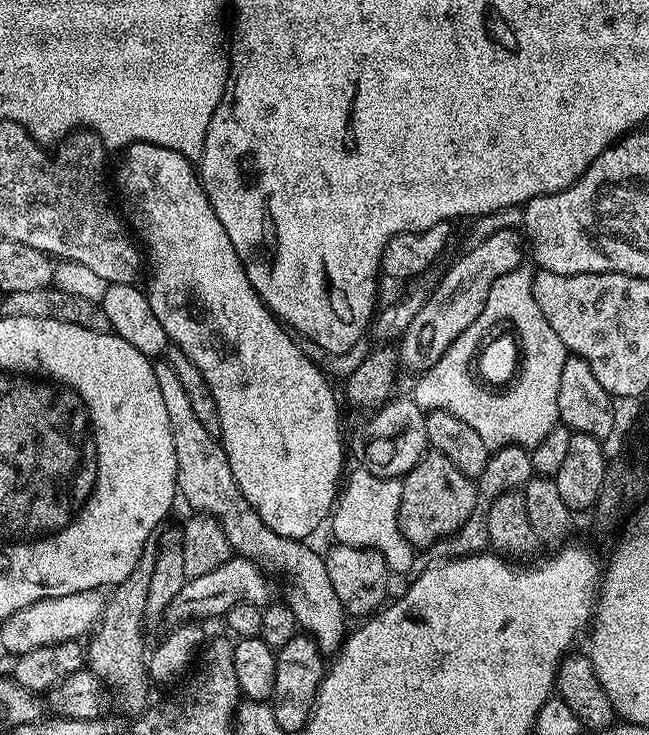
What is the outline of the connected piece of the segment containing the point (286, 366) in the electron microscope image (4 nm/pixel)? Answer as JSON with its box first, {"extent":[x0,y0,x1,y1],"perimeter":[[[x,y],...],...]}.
{"extent":[114,142,345,540],"perimeter":[[[146,142],[128,145],[123,149],[121,156],[124,157],[120,160],[120,169],[117,172],[115,169],[114,172],[114,188],[118,193],[118,204],[127,223],[134,229],[135,235],[139,237],[142,244],[144,239],[146,264],[147,267],[148,264],[152,267],[152,277],[149,278],[148,284],[146,283],[150,310],[154,310],[158,322],[162,322],[162,330],[166,330],[169,341],[175,348],[182,350],[182,354],[186,354],[186,358],[190,358],[190,362],[194,362],[194,366],[202,370],[202,378],[206,378],[206,386],[210,386],[210,394],[214,394],[214,402],[218,402],[220,419],[218,439],[224,445],[230,470],[234,474],[234,482],[238,482],[238,490],[242,490],[246,502],[254,506],[258,518],[262,518],[264,525],[274,530],[274,534],[282,534],[291,540],[304,540],[323,520],[325,523],[329,519],[342,488],[342,473],[345,471],[344,444],[340,441],[340,412],[336,409],[336,396],[332,393],[327,378],[320,373],[319,366],[296,345],[297,337],[276,319],[268,306],[262,302],[254,286],[250,286],[250,278],[246,278],[246,270],[238,258],[238,250],[234,250],[234,242],[230,242],[226,230],[222,230],[222,222],[218,222],[218,214],[214,214],[206,198],[204,186],[200,183],[193,161],[181,152],[166,150],[162,146],[154,146]]]}

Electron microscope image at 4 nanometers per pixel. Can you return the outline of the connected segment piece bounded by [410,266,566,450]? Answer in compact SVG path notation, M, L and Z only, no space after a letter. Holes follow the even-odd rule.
M521 266L510 270L510 274L502 274L498 277L494 286L490 286L490 298L486 298L486 306L482 306L482 314L478 314L478 318L474 318L474 322L470 322L470 326L466 326L466 330L462 330L462 334L449 346L446 354L442 354L442 358L438 358L438 362L434 362L434 366L430 366L430 370L419 373L417 380L420 381L417 382L416 389L410 392L411 399L415 400L416 405L423 408L425 413L449 412L454 414L454 418L462 418L462 422L467 422L482 437L482 442L486 442L489 450L504 448L507 444L517 444L519 448L531 450L538 442L542 442L542 438L546 438L546 434L550 434L552 428L557 427L560 419L558 381L562 378L566 349L562 338L558 338L558 334L554 334L554 329L550 327L550 322L546 322L546 314L542 314L542 310L538 310L538 302L534 302L533 275L533 269ZM504 318L514 320L522 334L526 364L524 364L524 370L508 376L506 380L502 380L498 384L498 398L496 398L496 396L486 394L478 386L474 386L474 382L466 376L464 368L470 358L470 352L474 348L478 348L476 338L480 336L482 326L490 324L494 320L504 320Z

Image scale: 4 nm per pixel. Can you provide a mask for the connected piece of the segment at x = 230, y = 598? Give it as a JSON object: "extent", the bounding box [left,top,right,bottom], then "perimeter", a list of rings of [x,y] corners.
{"extent":[163,555,273,626],"perimeter":[[[233,555],[232,559],[222,562],[218,570],[209,570],[206,574],[185,579],[182,590],[178,590],[178,598],[170,602],[163,619],[169,620],[169,625],[177,626],[185,622],[205,622],[204,620],[210,619],[211,616],[227,617],[229,610],[239,604],[267,605],[273,599],[272,584],[268,579],[269,573],[255,560]]]}

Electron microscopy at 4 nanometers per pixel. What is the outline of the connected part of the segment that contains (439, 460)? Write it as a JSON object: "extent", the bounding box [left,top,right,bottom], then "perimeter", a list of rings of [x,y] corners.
{"extent":[398,450,476,550],"perimeter":[[[431,450],[402,477],[402,498],[398,506],[398,522],[402,534],[417,550],[427,550],[432,544],[454,534],[470,518],[476,505],[476,485],[473,477],[462,474],[450,458]]]}

